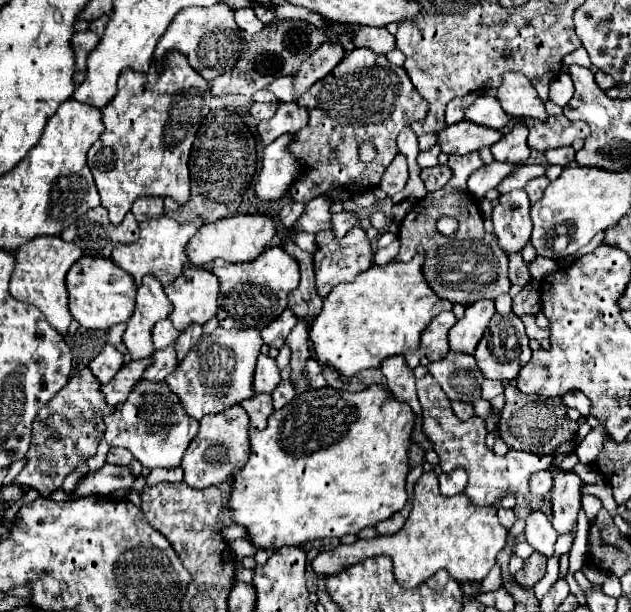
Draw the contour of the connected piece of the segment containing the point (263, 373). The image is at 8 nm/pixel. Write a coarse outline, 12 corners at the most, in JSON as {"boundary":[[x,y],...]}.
{"boundary":[[265,354],[255,368],[255,392],[271,394],[281,382],[277,362]]}

